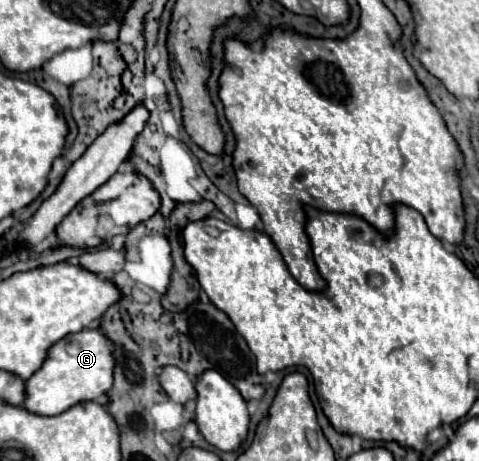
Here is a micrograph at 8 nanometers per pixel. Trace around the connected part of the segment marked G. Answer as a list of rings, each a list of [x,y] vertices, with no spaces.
[[[81,330],[65,336],[47,354],[43,366],[27,380],[25,408],[41,416],[55,416],[85,400],[97,400],[113,386],[115,372],[115,344],[99,330]]]

